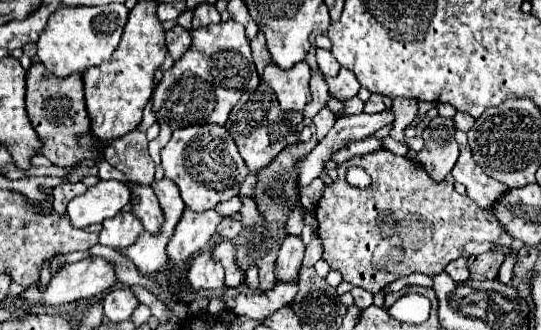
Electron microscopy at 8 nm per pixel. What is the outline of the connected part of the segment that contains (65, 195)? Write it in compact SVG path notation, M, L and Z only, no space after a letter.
M78 182L78 184L60 184L52 190L52 196L54 196L54 210L58 214L64 214L66 212L66 204L78 196L78 194L84 194L88 190L88 186L84 182Z

